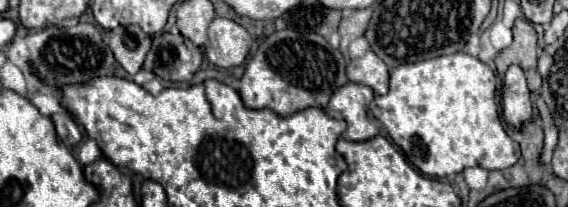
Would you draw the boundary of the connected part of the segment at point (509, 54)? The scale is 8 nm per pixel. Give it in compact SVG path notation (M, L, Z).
M516 20L512 30L514 30L514 42L496 56L498 74L504 76L504 72L508 70L510 64L522 66L522 70L528 78L528 88L532 94L536 94L542 86L542 78L536 70L536 60L538 60L536 32L528 20Z

